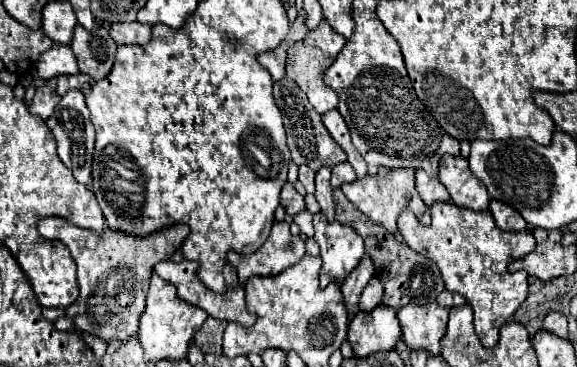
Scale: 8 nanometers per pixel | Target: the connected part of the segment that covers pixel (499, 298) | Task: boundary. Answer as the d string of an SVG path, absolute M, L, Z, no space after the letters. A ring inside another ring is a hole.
M451 202L431 206L431 226L423 228L415 216L401 216L399 232L409 248L433 260L445 282L445 288L453 294L461 294L475 314L475 332L483 346L495 346L499 340L499 328L515 314L527 296L525 272L507 272L513 260L533 252L535 240L529 230L525 232L501 232L493 226L489 212L467 212Z

